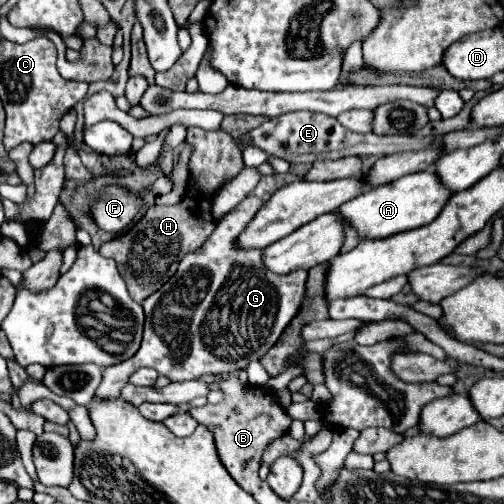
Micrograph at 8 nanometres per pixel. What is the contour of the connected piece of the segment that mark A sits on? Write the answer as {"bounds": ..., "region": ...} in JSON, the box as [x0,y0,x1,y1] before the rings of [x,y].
{"bounds":[339,170,453,240],"region":[[[425,170],[425,172],[401,176],[399,180],[393,180],[393,184],[371,188],[363,192],[361,196],[341,204],[339,210],[347,220],[351,220],[351,226],[363,238],[373,240],[373,238],[387,238],[397,232],[413,230],[413,228],[433,222],[443,210],[443,206],[447,204],[451,194],[453,192],[449,192],[449,188],[445,188],[445,184],[439,182],[439,176],[433,170]]]}

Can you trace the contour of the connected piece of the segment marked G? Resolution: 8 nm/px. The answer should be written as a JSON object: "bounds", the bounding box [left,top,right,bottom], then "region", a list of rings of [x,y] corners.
{"bounds":[95,196,307,400],"region":[[[257,196],[243,198],[229,214],[217,220],[217,226],[209,240],[197,250],[187,254],[175,272],[175,276],[165,282],[155,294],[143,300],[145,310],[145,332],[139,352],[115,366],[103,368],[103,380],[95,392],[97,400],[115,400],[121,392],[121,386],[127,384],[129,376],[137,368],[155,368],[159,374],[169,376],[173,382],[195,380],[203,374],[229,374],[245,368],[251,360],[259,360],[283,334],[289,320],[297,316],[303,298],[305,298],[305,280],[307,272],[289,272],[285,276],[277,276],[269,272],[261,260],[261,248],[239,248],[237,238],[247,228],[249,220],[265,206],[265,202]]]}

